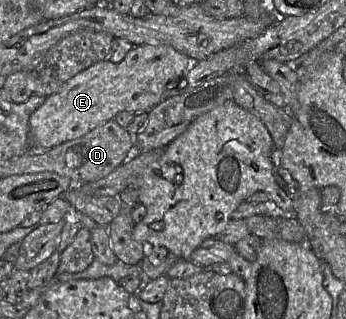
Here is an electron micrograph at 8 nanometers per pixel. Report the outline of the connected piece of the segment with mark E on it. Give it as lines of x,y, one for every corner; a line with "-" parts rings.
140,45
134,46
125,56
125,58
119,63
113,63
108,59
104,61
100,61
87,69
81,71
70,80
68,80
56,93
49,95
45,98
44,103
36,109
29,118
29,138
33,148
35,149
51,149
54,148
62,143
65,143
70,140
77,139
81,136
84,136
91,130
101,126
102,124
113,120
114,117
121,111
128,111
131,113
149,113
151,109
156,106
158,103
163,101
163,94
166,90
171,88
176,89
179,87
179,84
173,87
173,84
177,83
183,77
186,77
187,80
187,73
188,68
191,65
191,59
186,55
178,52
173,47
168,45

